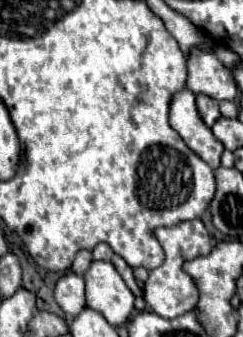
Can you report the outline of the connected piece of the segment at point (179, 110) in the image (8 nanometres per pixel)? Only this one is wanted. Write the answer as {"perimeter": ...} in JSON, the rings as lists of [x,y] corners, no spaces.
{"perimeter":[[[186,87],[178,91],[170,101],[170,125],[178,131],[184,143],[200,155],[212,169],[220,167],[220,155],[224,145],[214,137],[214,133],[204,125],[196,109],[196,95]]]}

